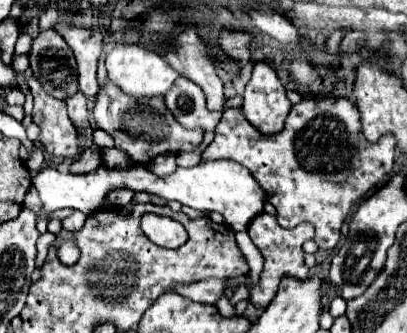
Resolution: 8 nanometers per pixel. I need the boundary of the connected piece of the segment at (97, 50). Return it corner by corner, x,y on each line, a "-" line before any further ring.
57,23
55,29
63,35
69,47
75,53
77,67
79,67
79,89
87,99
95,99
99,85
97,85
97,61
103,51
103,35
91,29
79,29
65,23

